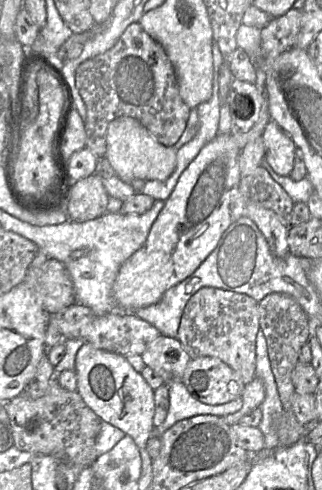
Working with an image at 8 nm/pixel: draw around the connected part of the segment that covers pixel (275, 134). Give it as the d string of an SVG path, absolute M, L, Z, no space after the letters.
M270 121L263 132L265 159L272 170L283 177L290 177L294 166L296 145L275 121Z

